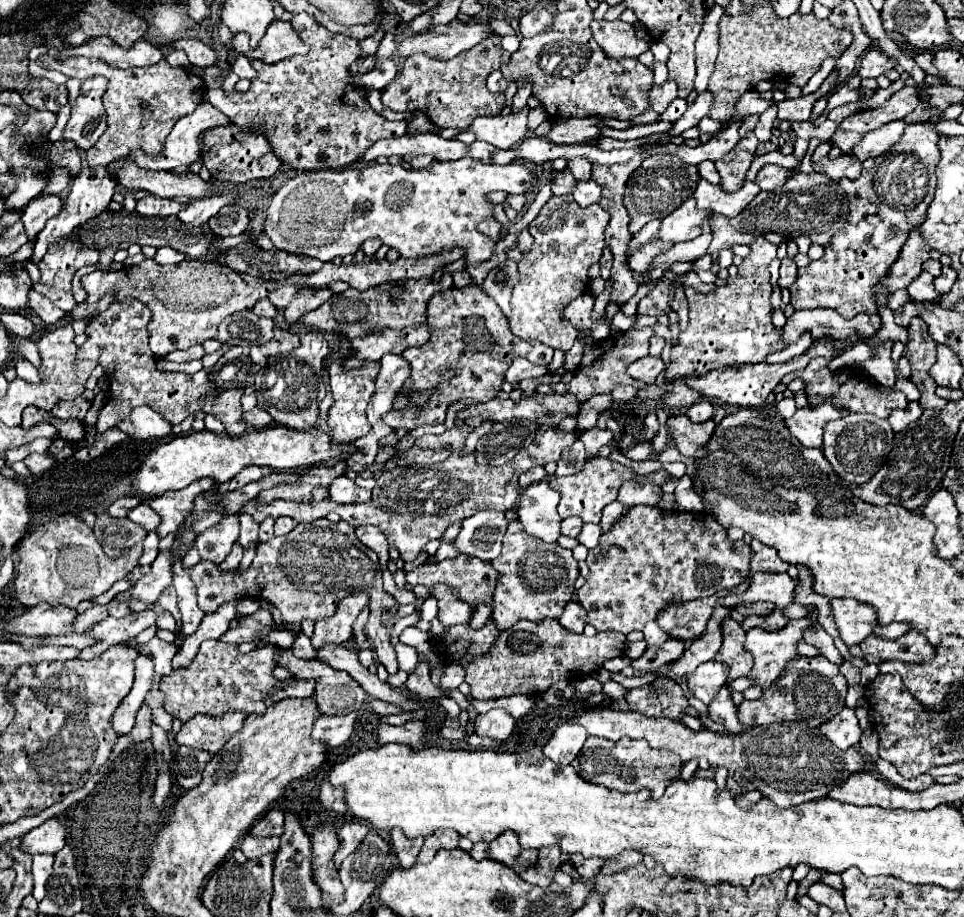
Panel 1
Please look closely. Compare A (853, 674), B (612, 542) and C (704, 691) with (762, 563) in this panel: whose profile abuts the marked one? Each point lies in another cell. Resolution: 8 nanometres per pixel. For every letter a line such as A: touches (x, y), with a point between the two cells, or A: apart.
A: apart
B: touches (750, 558)
C: apart

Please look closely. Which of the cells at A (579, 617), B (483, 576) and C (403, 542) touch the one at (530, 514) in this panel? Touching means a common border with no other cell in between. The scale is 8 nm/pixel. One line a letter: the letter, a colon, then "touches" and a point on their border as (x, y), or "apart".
A: apart
B: apart
C: touches (520, 498)

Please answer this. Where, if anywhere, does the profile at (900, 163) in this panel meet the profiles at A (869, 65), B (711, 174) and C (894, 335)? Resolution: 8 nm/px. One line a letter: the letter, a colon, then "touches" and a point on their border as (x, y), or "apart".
A: apart
B: apart
C: touches (878, 310)

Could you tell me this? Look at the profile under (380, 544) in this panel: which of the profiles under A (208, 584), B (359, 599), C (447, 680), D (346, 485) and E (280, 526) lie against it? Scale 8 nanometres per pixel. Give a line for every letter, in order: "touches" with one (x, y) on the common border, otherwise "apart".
A: touches (372, 551)
B: apart
C: apart
D: apart
E: apart

